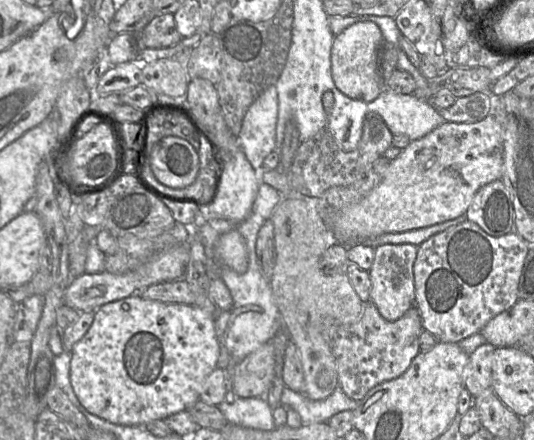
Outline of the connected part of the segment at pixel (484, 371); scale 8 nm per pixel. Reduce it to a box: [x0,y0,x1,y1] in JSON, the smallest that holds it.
[463,343,496,398]

